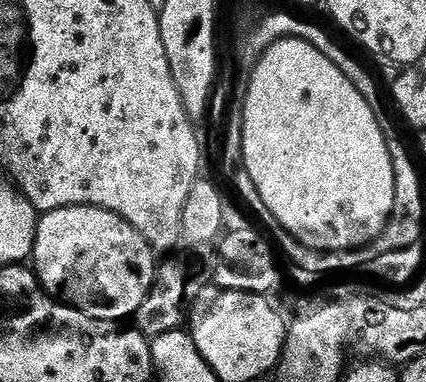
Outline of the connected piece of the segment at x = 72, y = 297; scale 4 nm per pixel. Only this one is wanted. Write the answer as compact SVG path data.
M75 204L43 213L36 221L36 241L30 257L36 279L49 296L61 302L67 301L87 316L117 322L135 317L138 306L142 306L149 292L153 291L158 280L156 259L157 253L148 245L146 238L130 226L130 222L105 208L95 208L93 204Z

